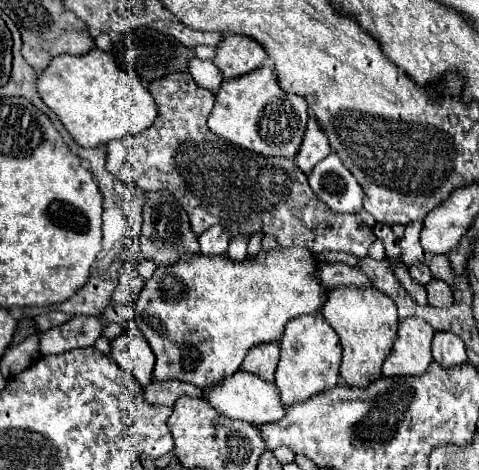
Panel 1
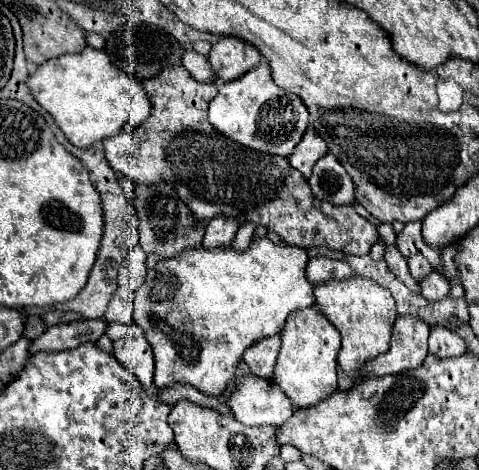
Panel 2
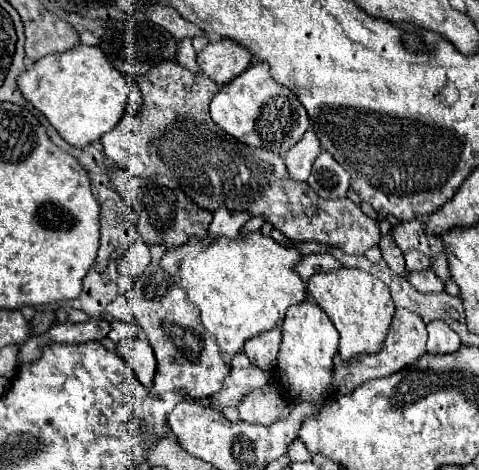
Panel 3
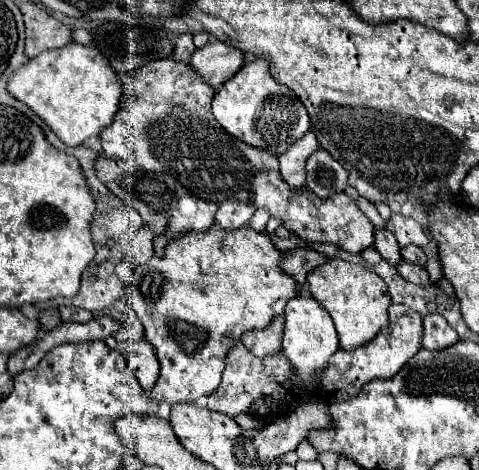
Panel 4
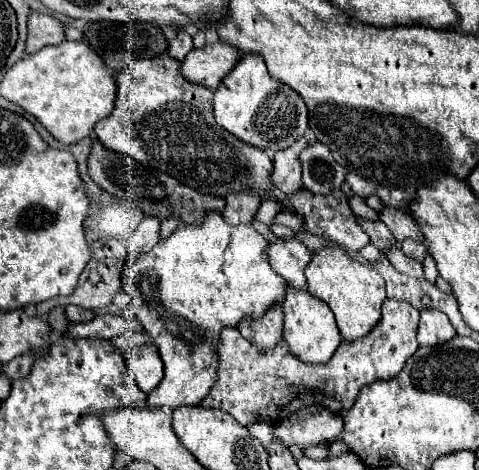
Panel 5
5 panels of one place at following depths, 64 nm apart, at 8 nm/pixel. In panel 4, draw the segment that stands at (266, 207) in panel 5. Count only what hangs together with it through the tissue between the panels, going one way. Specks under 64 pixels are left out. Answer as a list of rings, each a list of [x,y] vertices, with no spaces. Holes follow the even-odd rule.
[[[256,210],[254,212],[254,216],[252,216],[252,220],[248,222],[248,226],[250,228],[254,228],[256,232],[264,232],[266,230],[266,222],[268,222],[268,212],[264,212],[264,210]]]

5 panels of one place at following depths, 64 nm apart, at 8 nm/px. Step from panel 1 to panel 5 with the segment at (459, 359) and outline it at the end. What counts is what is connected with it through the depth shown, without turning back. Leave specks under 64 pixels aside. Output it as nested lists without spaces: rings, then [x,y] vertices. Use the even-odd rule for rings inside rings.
[[[440,310],[420,312],[420,328],[418,328],[420,346],[444,344],[454,336],[456,336],[456,330],[452,328],[448,316],[444,316]]]

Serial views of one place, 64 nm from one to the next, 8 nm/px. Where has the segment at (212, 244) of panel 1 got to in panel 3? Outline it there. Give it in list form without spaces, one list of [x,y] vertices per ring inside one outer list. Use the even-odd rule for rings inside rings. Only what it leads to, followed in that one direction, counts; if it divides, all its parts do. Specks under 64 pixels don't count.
[[[214,212],[214,220],[208,228],[208,236],[212,238],[236,238],[240,228],[246,224],[248,216],[232,214],[232,212]]]

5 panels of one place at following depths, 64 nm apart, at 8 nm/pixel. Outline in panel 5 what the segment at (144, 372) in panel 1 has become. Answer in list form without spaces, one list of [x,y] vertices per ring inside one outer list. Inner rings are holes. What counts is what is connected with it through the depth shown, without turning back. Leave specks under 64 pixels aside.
[[[134,346],[126,354],[126,364],[142,392],[152,392],[164,376],[162,360],[156,346]]]

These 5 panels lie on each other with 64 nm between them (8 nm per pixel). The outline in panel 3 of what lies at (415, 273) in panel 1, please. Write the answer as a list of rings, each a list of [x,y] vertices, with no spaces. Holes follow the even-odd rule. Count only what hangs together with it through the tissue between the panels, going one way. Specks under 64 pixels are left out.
[[[418,250],[416,252],[406,252],[404,258],[406,258],[406,266],[408,266],[410,272],[424,272],[424,270],[430,268],[430,260]]]

